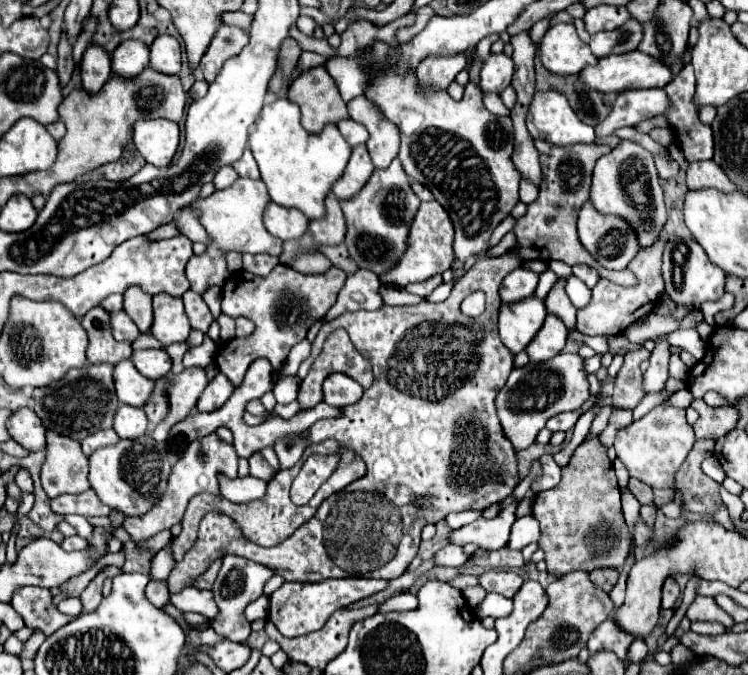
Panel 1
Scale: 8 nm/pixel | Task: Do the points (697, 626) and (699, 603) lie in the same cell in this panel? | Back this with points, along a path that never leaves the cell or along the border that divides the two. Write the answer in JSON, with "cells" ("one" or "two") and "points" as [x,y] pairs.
{"cells":"two","points":[[692,622],[720,622],[723,626],[726,626],[727,628]]}

